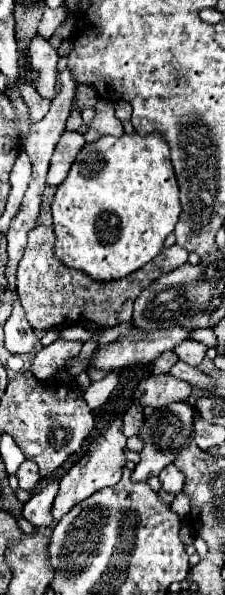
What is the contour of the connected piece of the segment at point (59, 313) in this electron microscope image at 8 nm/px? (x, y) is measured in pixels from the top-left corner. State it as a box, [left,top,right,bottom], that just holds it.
[17,226,189,330]

